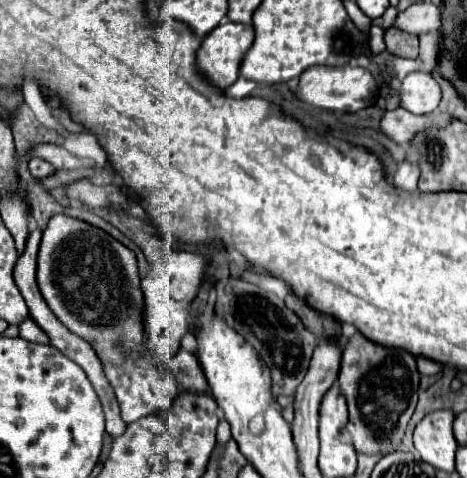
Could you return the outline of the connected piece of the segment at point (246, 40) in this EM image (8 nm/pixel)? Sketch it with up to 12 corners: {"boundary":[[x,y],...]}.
{"boundary":[[223,22],[197,52],[201,72],[221,90],[237,76],[255,32]]}

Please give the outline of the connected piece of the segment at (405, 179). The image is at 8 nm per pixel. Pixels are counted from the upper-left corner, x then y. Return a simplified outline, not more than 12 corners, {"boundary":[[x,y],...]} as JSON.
{"boundary":[[401,162],[393,184],[413,192],[419,180],[417,162]]}

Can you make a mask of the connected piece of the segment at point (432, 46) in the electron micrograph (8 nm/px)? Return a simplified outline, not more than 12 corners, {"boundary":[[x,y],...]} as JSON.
{"boundary":[[441,30],[419,34],[419,60],[425,72],[437,70]]}

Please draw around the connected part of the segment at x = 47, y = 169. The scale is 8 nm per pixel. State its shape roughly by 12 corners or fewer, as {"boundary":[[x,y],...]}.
{"boundary":[[31,158],[29,170],[35,178],[47,178],[55,168],[41,158]]}

